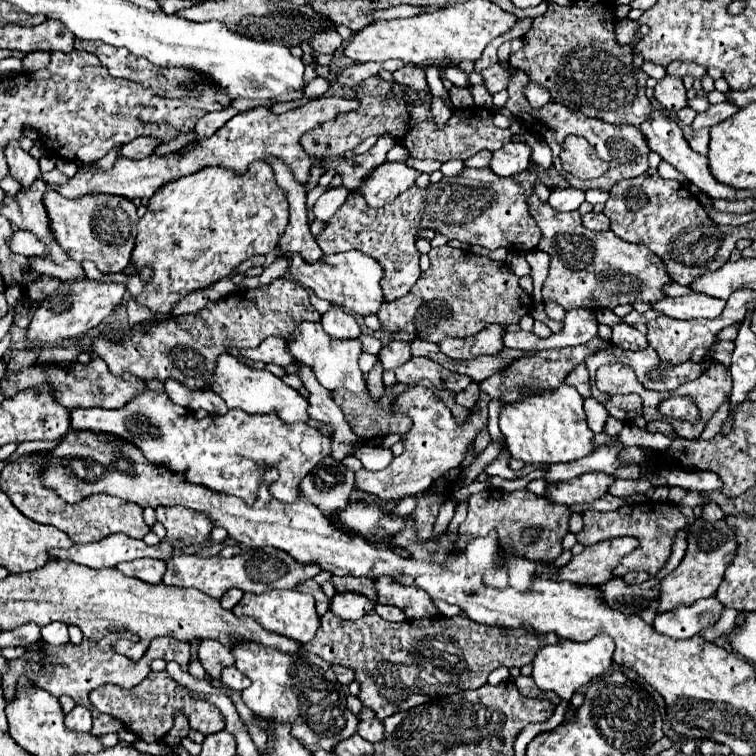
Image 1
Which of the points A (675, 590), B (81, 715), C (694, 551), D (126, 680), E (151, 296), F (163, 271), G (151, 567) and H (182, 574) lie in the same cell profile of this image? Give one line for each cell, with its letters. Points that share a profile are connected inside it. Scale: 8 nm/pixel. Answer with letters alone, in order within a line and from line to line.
A C
B
D
E F
G
H

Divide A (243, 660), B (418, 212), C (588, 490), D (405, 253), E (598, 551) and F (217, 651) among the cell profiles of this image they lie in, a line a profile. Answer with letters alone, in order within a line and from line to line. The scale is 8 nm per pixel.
A
B D
C
E
F

